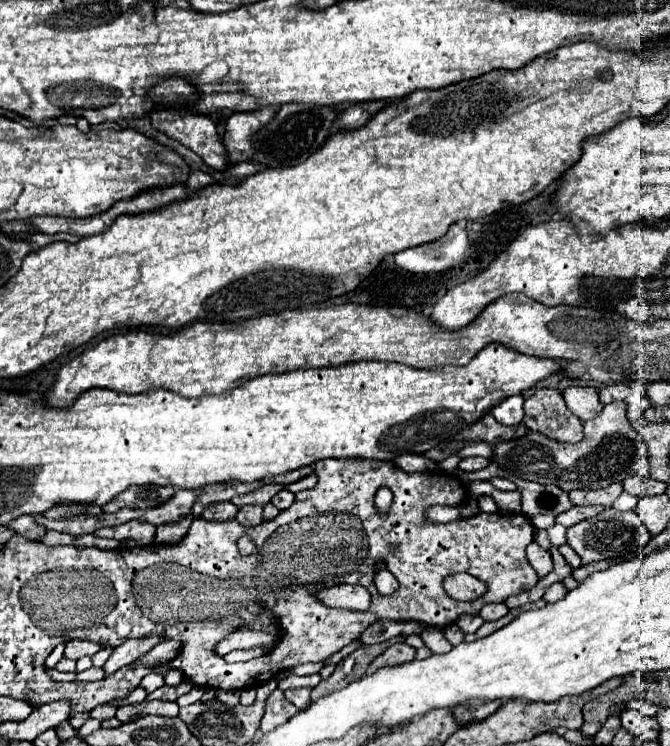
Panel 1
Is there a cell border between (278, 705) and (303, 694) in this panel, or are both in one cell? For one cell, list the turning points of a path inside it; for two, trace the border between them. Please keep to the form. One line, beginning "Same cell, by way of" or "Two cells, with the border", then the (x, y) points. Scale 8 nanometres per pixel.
Two cells, with the border (284, 692), (283, 695), (285, 696), (285, 699), (288, 699), (295, 707), (297, 707), (297, 709), (300, 710)

